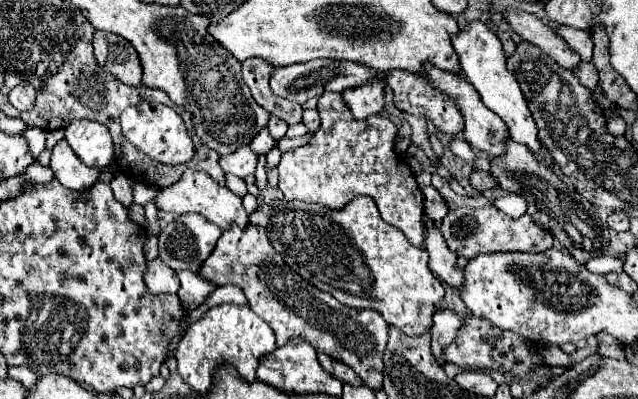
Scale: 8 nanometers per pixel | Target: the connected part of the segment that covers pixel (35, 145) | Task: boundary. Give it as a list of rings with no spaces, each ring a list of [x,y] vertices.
[[[27,127],[25,133],[23,133],[23,137],[25,137],[27,143],[29,143],[29,155],[31,155],[35,161],[37,161],[39,153],[45,149],[45,133],[47,133],[47,131],[37,129],[37,127]]]

